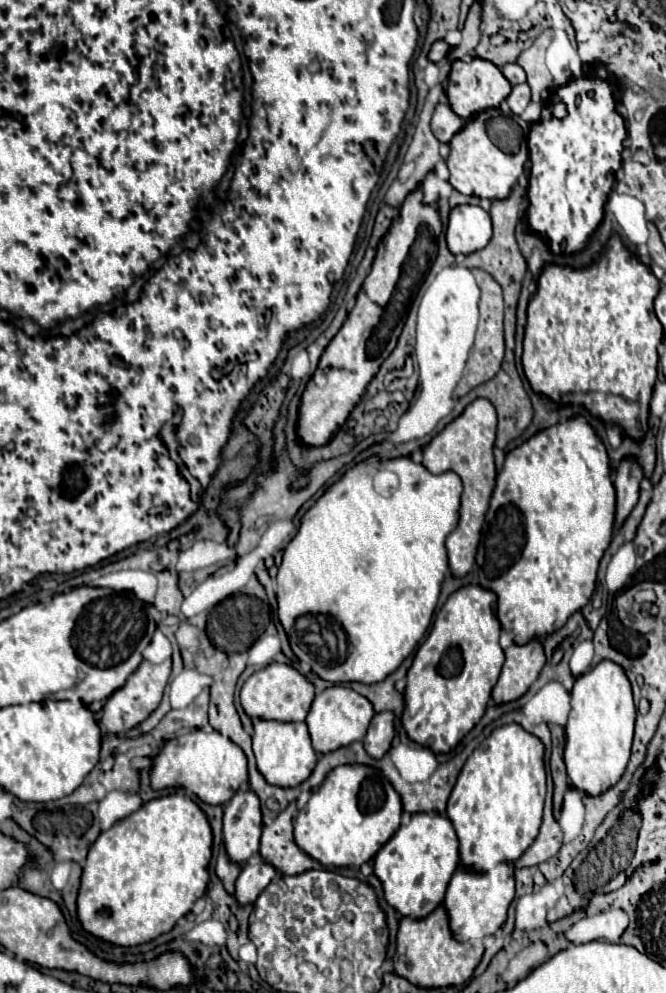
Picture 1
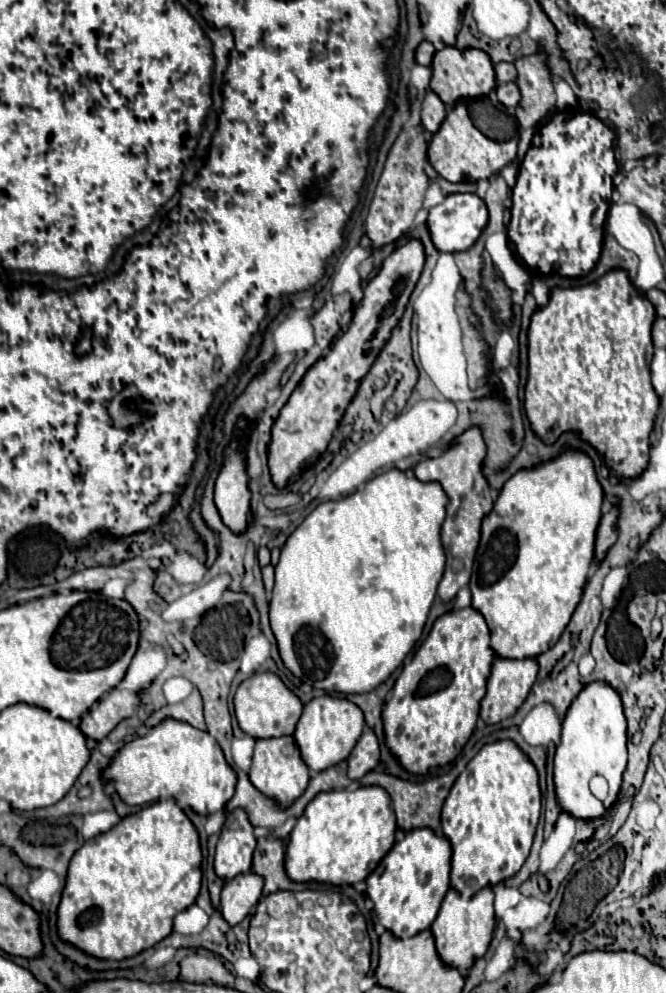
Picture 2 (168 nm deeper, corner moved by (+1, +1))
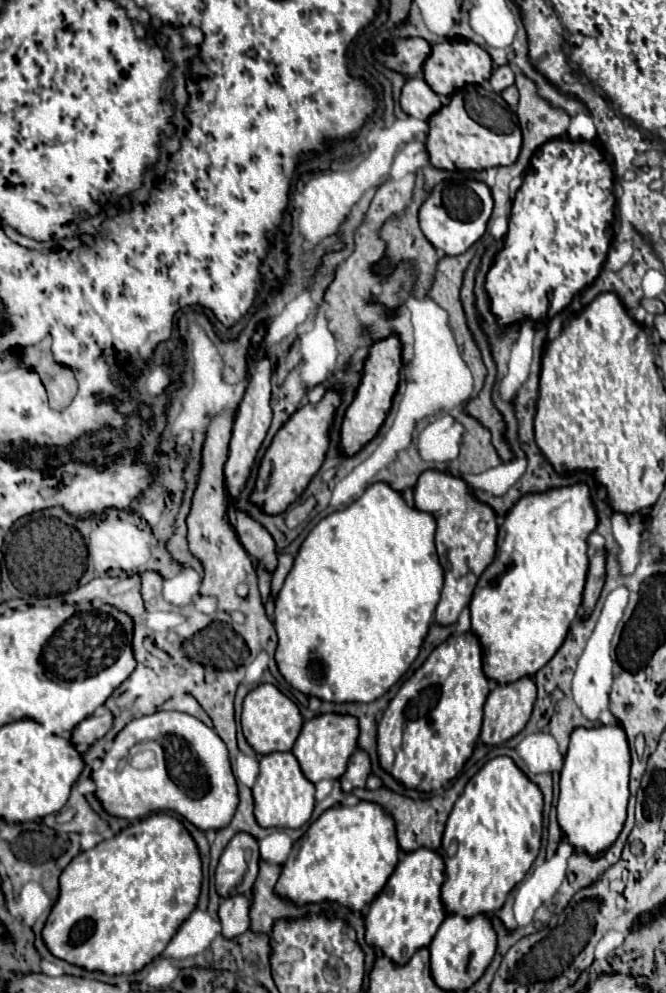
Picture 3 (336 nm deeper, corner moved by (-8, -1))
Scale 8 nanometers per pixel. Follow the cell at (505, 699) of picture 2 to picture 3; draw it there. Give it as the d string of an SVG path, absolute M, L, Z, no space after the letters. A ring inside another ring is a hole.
M525 676L513 684L507 684L507 686L491 684L491 692L487 696L485 710L483 710L483 728L481 728L481 736L479 736L481 742L487 746L499 746L499 744L507 742L509 738L513 738L515 734L519 734L531 716L535 698L537 698L537 686L533 686L533 678L529 678L529 676Z

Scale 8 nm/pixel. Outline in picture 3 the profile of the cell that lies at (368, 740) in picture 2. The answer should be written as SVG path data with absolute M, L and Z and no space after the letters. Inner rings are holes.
M357 750L353 754L353 758L349 760L349 766L347 766L345 774L339 778L341 790L343 792L353 792L355 788L363 788L369 774L371 774L369 756L363 750Z

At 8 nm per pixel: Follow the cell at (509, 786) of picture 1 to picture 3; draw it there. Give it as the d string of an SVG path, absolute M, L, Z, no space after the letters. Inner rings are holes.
M499 756L489 760L465 786L465 792L455 802L449 814L441 854L445 860L445 882L441 886L441 902L449 914L473 918L477 914L495 914L503 908L507 894L529 872L541 846L543 830L543 796L541 790L529 782L529 778L513 764L511 758ZM457 844L457 850L449 854L449 846Z

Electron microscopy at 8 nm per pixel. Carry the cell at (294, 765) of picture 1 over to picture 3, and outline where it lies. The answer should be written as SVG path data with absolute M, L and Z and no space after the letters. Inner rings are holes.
M273 752L261 758L259 776L253 790L255 820L261 828L301 828L309 822L315 806L315 786L303 776L291 752Z

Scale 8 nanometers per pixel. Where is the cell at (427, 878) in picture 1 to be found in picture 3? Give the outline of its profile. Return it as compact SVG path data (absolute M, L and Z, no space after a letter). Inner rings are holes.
M421 848L405 854L365 914L367 944L377 948L393 964L403 966L417 950L427 948L445 920L445 908L441 904L441 884L445 880L443 872L443 858L433 850Z

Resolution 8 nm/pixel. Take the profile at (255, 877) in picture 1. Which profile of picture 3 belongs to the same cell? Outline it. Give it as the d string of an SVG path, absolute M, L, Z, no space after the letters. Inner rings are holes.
M241 894L221 900L217 914L219 914L223 938L227 940L237 938L239 934L249 930L249 896Z

